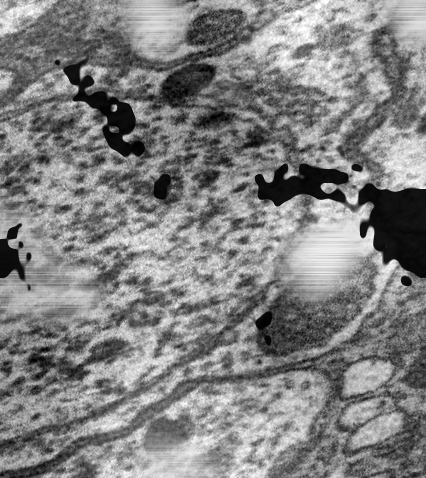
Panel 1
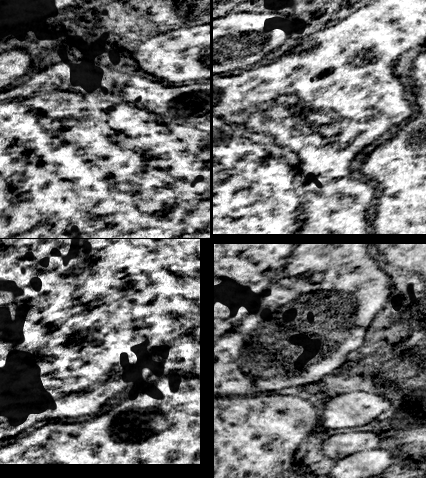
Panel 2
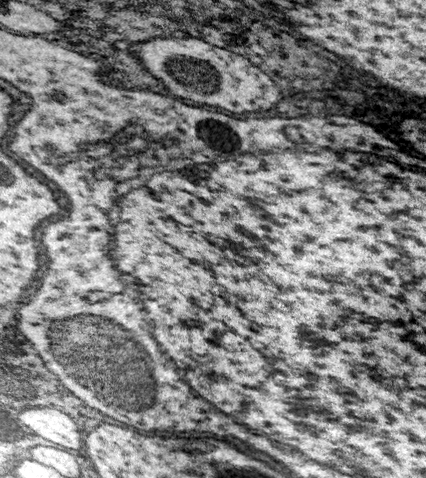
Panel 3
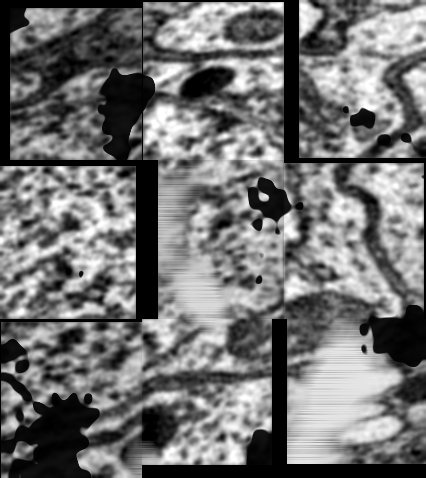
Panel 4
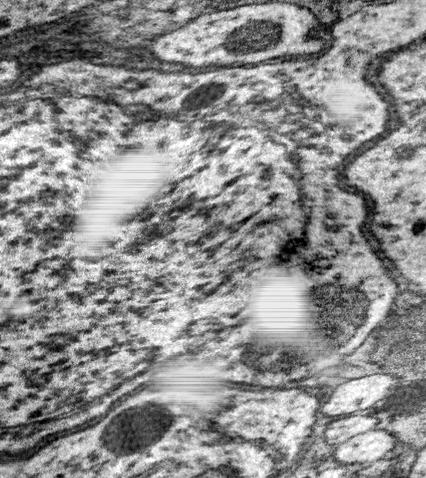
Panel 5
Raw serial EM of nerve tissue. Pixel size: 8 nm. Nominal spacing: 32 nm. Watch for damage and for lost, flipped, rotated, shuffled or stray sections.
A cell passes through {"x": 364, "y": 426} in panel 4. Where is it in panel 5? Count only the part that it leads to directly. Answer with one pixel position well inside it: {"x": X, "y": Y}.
{"x": 371, "y": 446}

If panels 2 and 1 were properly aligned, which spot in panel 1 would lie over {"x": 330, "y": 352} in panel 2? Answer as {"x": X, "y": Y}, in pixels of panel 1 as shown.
{"x": 350, "y": 317}

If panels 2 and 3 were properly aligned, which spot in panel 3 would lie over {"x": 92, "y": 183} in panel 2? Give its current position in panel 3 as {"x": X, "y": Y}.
{"x": 321, "y": 243}

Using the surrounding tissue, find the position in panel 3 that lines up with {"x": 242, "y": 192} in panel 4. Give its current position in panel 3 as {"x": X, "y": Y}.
{"x": 182, "y": 235}

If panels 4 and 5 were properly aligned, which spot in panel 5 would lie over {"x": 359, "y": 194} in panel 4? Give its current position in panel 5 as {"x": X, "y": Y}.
{"x": 358, "y": 193}

